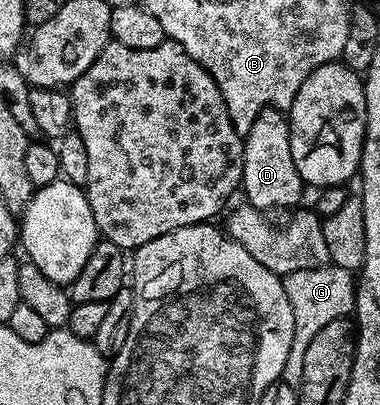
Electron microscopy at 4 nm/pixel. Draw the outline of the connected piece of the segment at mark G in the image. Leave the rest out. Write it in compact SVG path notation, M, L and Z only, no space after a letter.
M335 265L323 268L307 269L303 272L291 272L284 275L287 300L291 300L291 316L295 316L295 336L291 340L291 352L287 352L287 364L283 364L280 381L286 386L300 387L303 380L303 356L307 352L307 344L331 320L349 318L357 304L357 287L350 271Z

